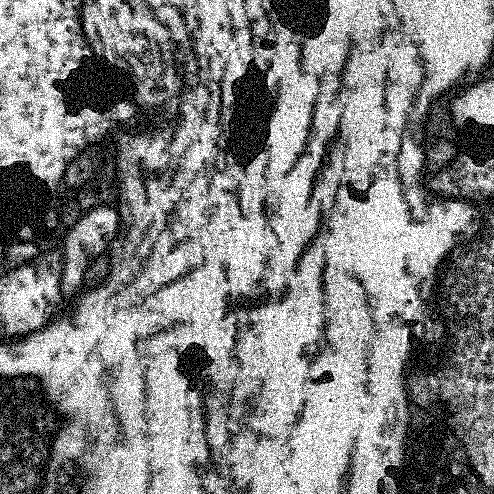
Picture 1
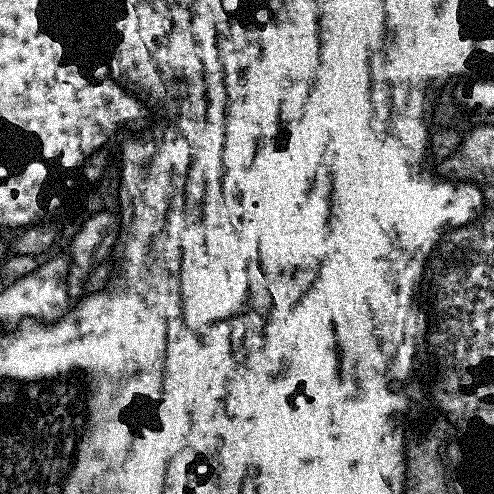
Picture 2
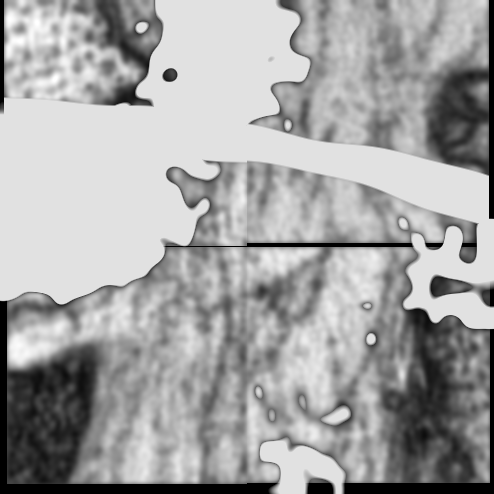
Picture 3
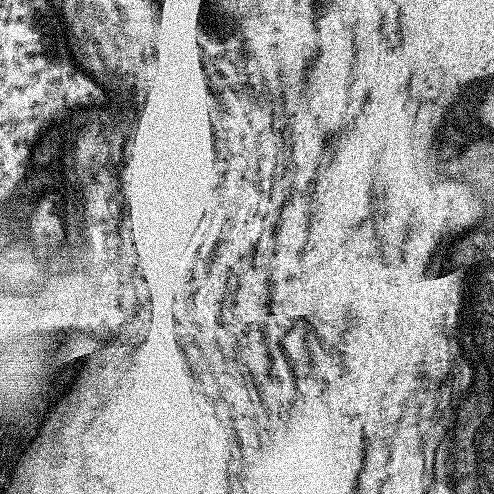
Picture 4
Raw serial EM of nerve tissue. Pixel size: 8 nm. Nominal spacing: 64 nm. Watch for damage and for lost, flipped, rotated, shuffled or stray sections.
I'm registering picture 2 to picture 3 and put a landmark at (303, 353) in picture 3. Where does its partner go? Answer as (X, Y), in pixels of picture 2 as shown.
(305, 336)

